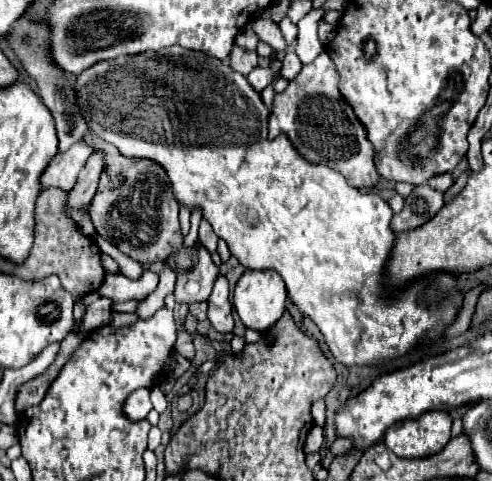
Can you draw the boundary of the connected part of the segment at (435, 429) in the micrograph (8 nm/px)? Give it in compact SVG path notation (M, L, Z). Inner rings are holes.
M427 411L417 419L391 425L385 431L385 445L403 459L429 457L449 443L451 423L445 411Z

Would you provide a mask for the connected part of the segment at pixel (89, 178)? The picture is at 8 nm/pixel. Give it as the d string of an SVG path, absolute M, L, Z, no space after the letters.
M93 153L87 159L85 167L81 169L73 191L67 193L67 201L65 201L65 215L69 219L73 219L73 223L77 223L77 231L81 231L81 235L85 235L89 239L95 237L95 227L91 223L87 209L97 191L97 181L99 181L101 171L103 171L101 153Z

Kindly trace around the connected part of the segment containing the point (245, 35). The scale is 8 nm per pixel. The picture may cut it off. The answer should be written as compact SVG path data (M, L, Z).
M247 25L247 27L243 27L243 29L241 29L241 33L239 33L239 35L237 35L237 39L235 39L235 43L237 43L239 47L247 49L247 51L255 51L257 41L259 41L259 37L251 31L251 27L249 27L249 25Z

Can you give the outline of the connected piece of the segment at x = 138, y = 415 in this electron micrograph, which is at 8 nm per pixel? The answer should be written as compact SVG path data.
M143 387L133 391L123 403L123 415L131 421L145 419L151 409L153 407L151 407L151 401L149 401L149 389L143 389Z

